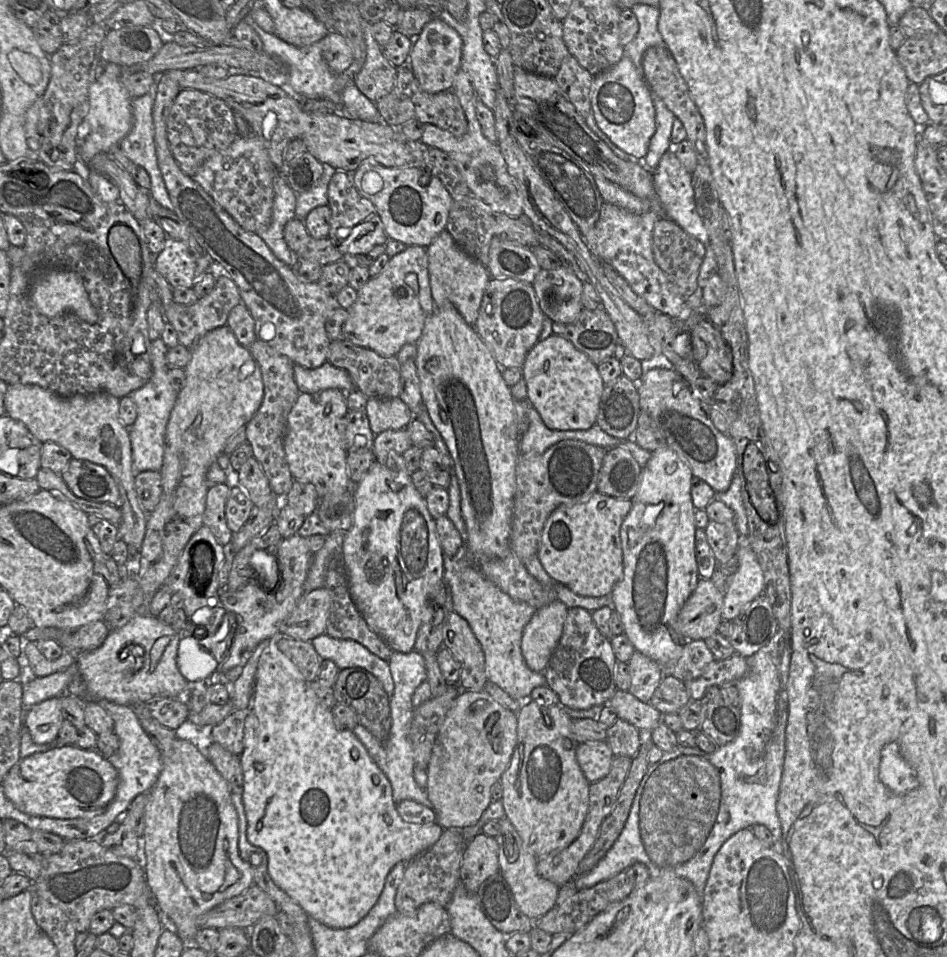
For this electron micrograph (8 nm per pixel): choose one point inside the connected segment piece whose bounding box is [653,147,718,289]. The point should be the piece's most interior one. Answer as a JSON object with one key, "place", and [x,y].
{"place":[673,183]}

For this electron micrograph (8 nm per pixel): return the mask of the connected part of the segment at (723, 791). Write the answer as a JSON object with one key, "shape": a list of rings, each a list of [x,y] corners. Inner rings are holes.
{"shape":[[[778,627],[765,646],[747,657],[748,673],[736,682],[740,696],[741,729],[733,741],[717,747],[712,753],[706,753],[697,746],[678,745],[673,751],[664,752],[657,762],[649,764],[620,835],[593,869],[573,879],[578,889],[591,888],[640,862],[647,866],[650,877],[675,874],[690,880],[698,893],[703,894],[714,857],[733,834],[762,824],[771,831],[775,840],[781,841],[782,826],[777,814],[777,801],[786,752],[791,654],[790,632]]]}

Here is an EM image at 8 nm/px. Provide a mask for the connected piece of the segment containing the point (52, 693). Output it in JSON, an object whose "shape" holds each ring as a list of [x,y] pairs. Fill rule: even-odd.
{"shape":[[[74,664],[65,671],[43,677],[33,677],[26,683],[22,683],[22,705],[31,707],[46,699],[65,694],[72,676],[76,672],[77,668]]]}

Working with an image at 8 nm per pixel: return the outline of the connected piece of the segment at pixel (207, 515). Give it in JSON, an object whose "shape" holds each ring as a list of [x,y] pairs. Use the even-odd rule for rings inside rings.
{"shape":[[[230,482],[210,485],[206,495],[203,524],[208,527],[217,541],[228,548],[233,532],[226,521],[226,503],[230,492]]]}

